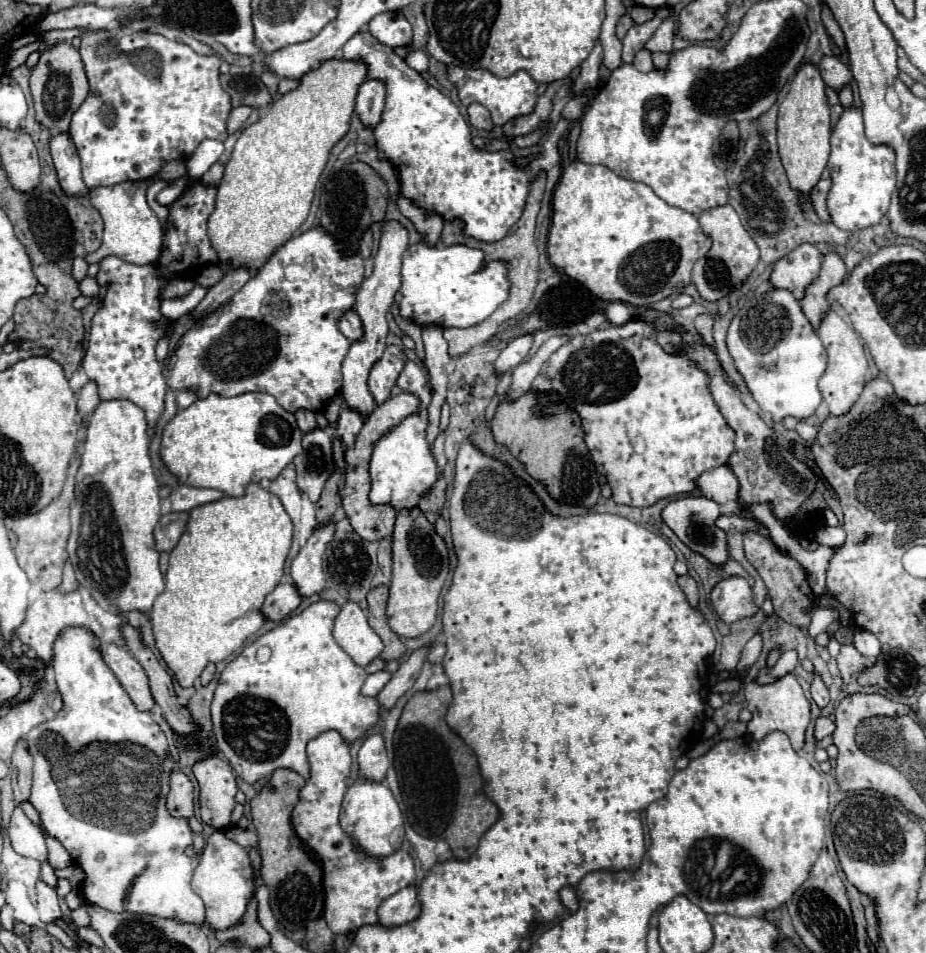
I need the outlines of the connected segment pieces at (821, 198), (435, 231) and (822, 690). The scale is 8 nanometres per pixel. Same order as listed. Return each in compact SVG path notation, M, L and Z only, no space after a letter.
M821 180L821 184L817 184L811 192L811 202L813 202L813 208L819 216L821 222L831 222L829 218L829 212L825 208L825 198L827 198L827 188L829 188L829 180Z
M403 196L397 200L397 206L399 206L401 214L407 216L413 222L413 226L421 234L423 242L427 242L429 246L435 246L439 242L439 236L441 236L441 230L443 230L443 220L439 216L425 214L417 206L413 206L411 200L407 200Z
M815 676L813 682L811 682L811 696L813 696L813 702L815 702L819 708L825 708L827 702L829 702L829 692L827 692L827 688L825 688L825 684L821 682L819 676Z

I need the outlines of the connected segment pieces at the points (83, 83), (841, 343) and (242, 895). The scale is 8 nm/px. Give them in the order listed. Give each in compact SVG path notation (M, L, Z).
M57 42L41 52L37 66L31 70L31 94L35 104L35 118L51 130L51 134L67 132L73 112L85 102L89 82L79 56L79 50L69 42Z
M829 310L823 314L817 334L827 350L827 356L829 356L829 366L819 380L819 390L825 398L825 402L829 404L831 414L839 416L839 414L849 412L849 408L855 404L855 400L859 398L859 394L863 390L865 376L867 376L865 348L857 336L857 332L851 328L851 324L847 320L843 320L835 310Z
M221 830L213 832L199 856L199 864L193 872L193 882L191 882L195 894L203 900L205 904L205 922L209 924L211 930L227 930L231 926L237 926L247 910L247 902L253 896L253 870L247 858L247 852L225 838Z

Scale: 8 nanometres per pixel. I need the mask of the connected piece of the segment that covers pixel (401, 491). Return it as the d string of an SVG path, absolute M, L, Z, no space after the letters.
M407 362L403 372L399 374L397 386L419 398L419 410L407 416L401 424L397 424L389 432L385 432L373 444L373 454L369 460L369 476L371 476L369 502L393 506L397 512L401 512L401 510L417 508L421 498L431 492L439 474L437 474L437 462L431 444L427 440L427 426L429 426L427 406L431 402L431 388L427 384L423 370L415 362Z

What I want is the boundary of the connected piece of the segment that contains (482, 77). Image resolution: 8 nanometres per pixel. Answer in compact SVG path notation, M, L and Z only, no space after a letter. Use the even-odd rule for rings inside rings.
M449 66L449 78L451 78L451 82L455 82L461 102L465 106L469 106L471 102L479 102L479 104L487 106L495 124L505 124L511 118L529 114L537 102L537 84L523 70L519 72L519 78L517 76L497 78L487 70L467 70L467 68L459 68L459 66ZM507 82L511 82L511 86L507 86Z

